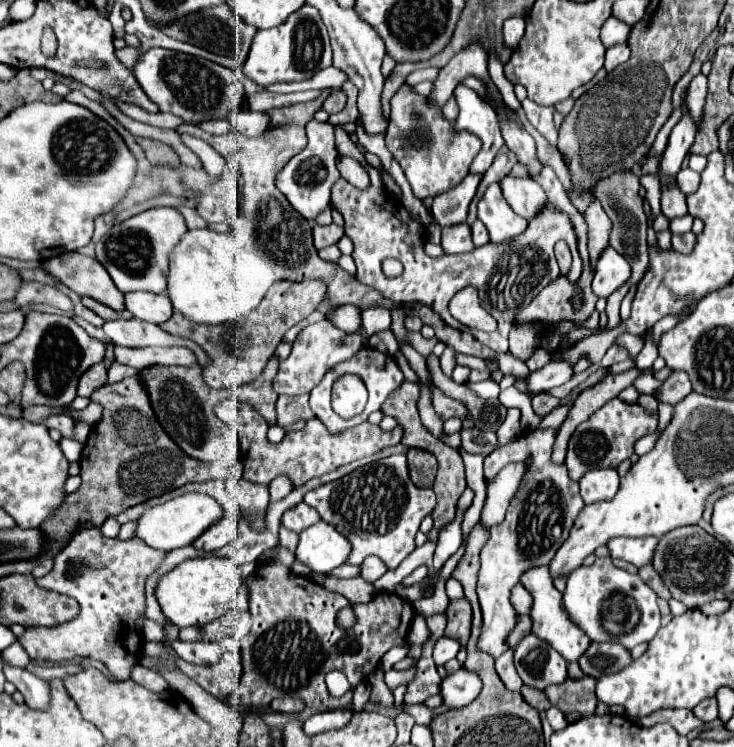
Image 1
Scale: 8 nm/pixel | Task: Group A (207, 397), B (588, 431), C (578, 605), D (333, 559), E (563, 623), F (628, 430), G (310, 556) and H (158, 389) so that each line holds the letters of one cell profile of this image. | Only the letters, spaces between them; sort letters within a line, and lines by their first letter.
A H
B F
C
D G
E

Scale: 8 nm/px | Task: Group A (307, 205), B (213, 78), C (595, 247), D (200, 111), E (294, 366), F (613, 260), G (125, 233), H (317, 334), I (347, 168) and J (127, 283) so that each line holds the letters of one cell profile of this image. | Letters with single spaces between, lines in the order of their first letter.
A
B D
C
E H
F
G J
I

